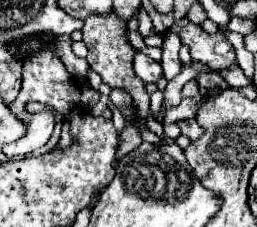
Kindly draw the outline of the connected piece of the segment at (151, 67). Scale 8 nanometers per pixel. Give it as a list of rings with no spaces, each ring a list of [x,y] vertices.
[[[137,52],[135,54],[135,60],[133,60],[133,68],[135,68],[135,74],[145,82],[157,82],[161,76],[163,76],[163,68],[159,62],[155,62],[153,58]]]

